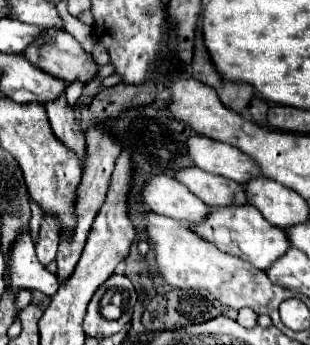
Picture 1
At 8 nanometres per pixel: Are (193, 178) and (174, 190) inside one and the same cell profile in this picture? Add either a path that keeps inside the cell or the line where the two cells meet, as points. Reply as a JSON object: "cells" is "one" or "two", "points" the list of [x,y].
{"cells":"two","points":[[176,178],[180,180],[180,183],[186,185],[194,195],[203,199],[204,203],[207,203],[212,209]]}

